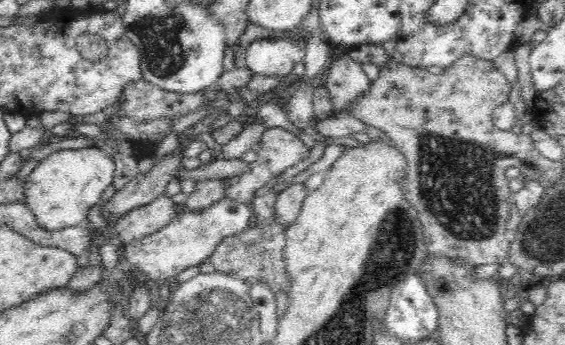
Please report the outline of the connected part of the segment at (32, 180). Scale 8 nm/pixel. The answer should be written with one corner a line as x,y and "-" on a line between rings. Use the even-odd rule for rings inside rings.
96,146
57,151
40,160
26,177
23,202
45,230
77,226
89,216
93,206
101,204
101,195
113,184
115,167
114,159

